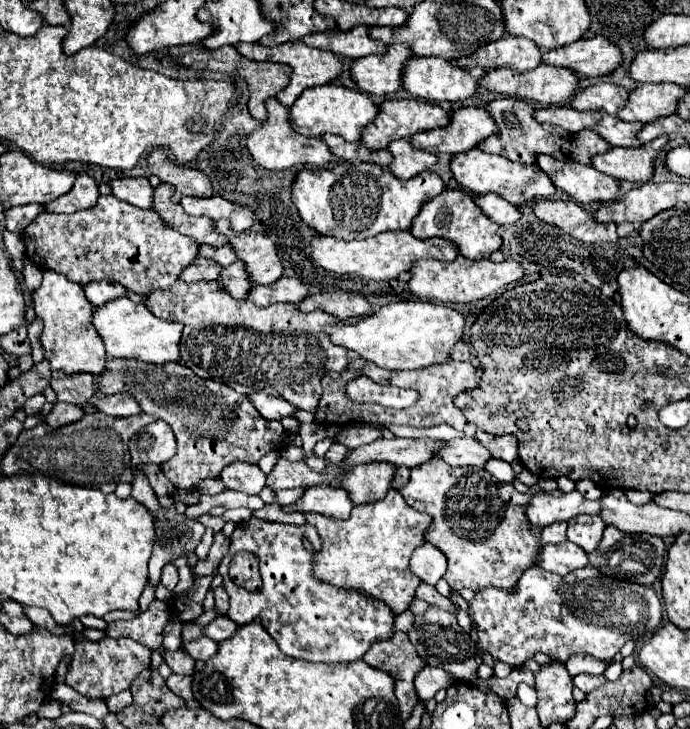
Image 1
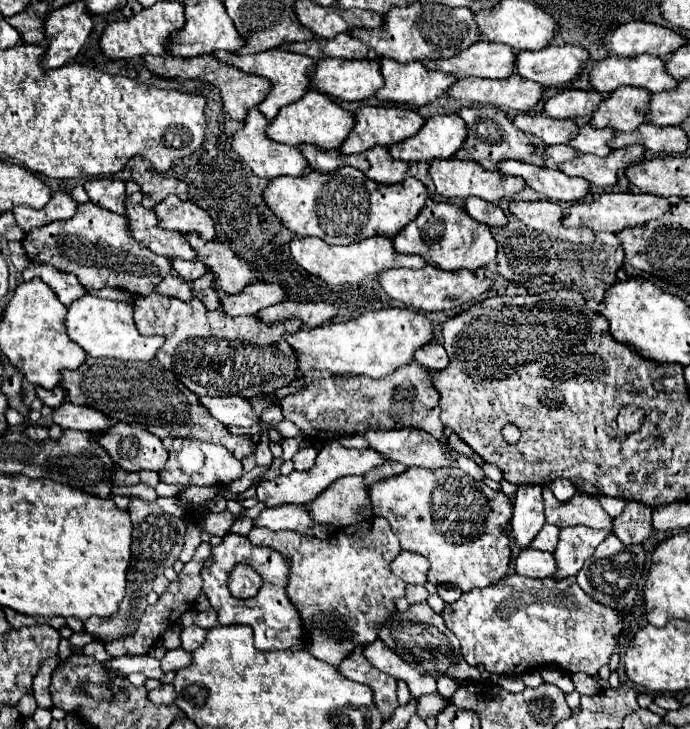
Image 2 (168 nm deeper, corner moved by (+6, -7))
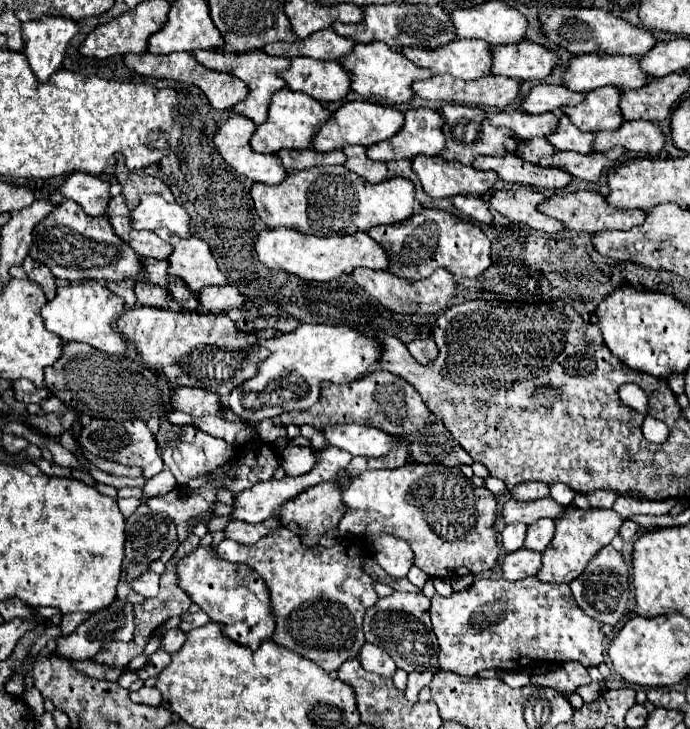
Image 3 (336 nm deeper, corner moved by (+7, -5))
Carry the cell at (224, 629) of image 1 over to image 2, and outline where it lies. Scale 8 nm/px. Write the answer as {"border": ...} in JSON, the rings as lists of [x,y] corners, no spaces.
{"border":[[[195,624],[189,626],[189,628],[183,628],[183,632],[181,632],[181,648],[185,648],[187,652],[195,652],[195,650],[201,648],[201,644],[205,642],[207,632],[209,632],[209,630],[197,628]]]}

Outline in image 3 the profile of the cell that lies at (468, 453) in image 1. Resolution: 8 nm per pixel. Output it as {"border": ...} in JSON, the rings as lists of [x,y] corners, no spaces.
{"border":[[[360,424],[324,426],[322,436],[328,442],[328,446],[336,446],[340,450],[350,452],[352,456],[366,456],[366,458],[382,458],[398,440],[382,430]]]}

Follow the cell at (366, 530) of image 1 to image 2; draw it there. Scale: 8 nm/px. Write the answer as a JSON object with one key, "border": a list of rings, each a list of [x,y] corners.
{"border":[[[373,516],[371,520],[363,520],[361,524],[343,528],[335,534],[335,538],[329,538],[329,540],[317,540],[315,536],[309,538],[309,536],[289,532],[289,530],[269,532],[269,528],[257,528],[257,526],[249,532],[249,540],[259,546],[275,548],[291,558],[293,566],[289,572],[287,594],[289,594],[291,602],[297,606],[297,610],[301,612],[303,624],[309,632],[309,648],[307,650],[315,658],[325,660],[333,666],[339,666],[339,662],[353,648],[371,644],[377,638],[385,620],[389,620],[393,610],[397,610],[395,598],[405,596],[407,584],[401,582],[397,576],[393,576],[393,572],[389,568],[391,560],[395,560],[395,556],[401,552],[401,546],[397,542],[397,536],[389,528],[389,522],[383,516]]]}

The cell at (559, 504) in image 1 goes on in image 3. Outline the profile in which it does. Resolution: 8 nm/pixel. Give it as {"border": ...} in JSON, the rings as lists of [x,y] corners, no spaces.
{"border":[[[510,524],[502,530],[502,546],[508,552],[514,552],[518,548],[522,548],[524,538],[526,538],[526,524]]]}

